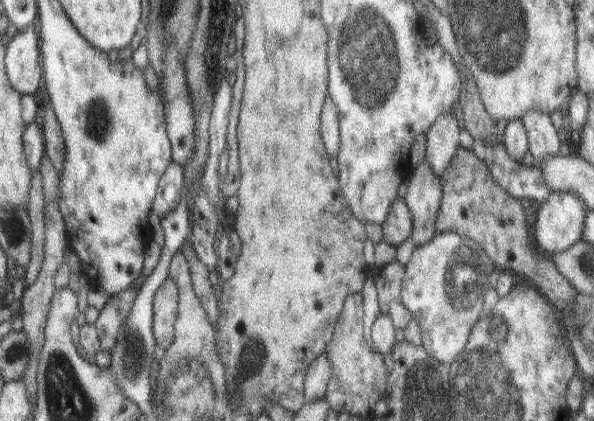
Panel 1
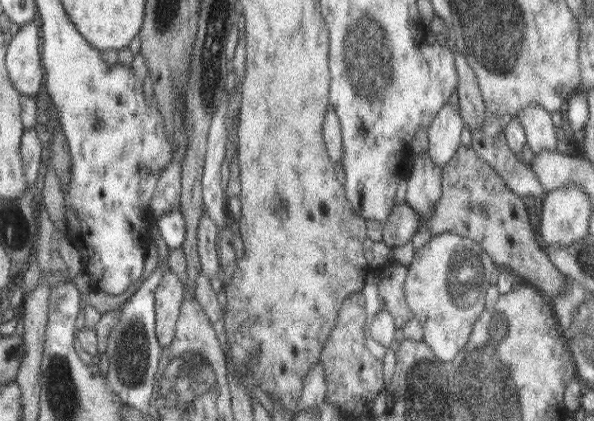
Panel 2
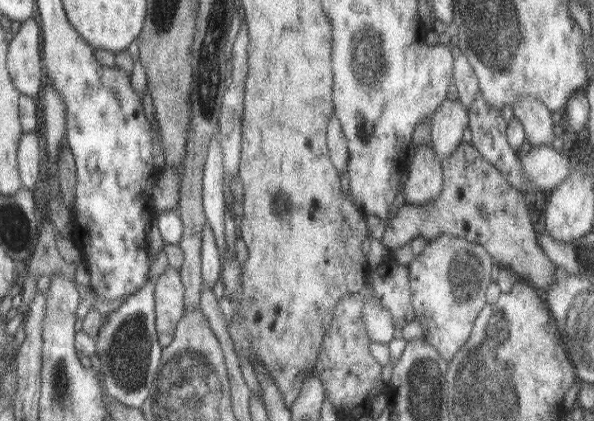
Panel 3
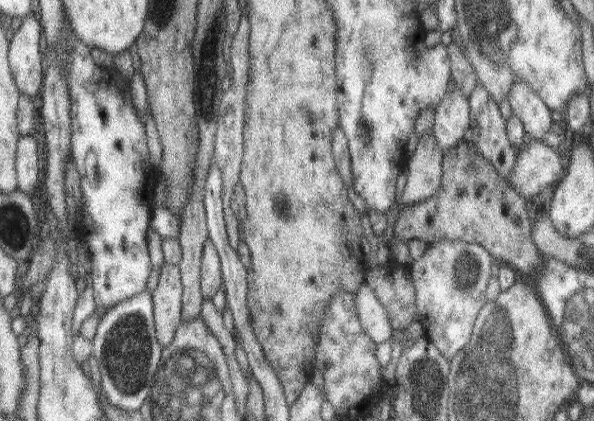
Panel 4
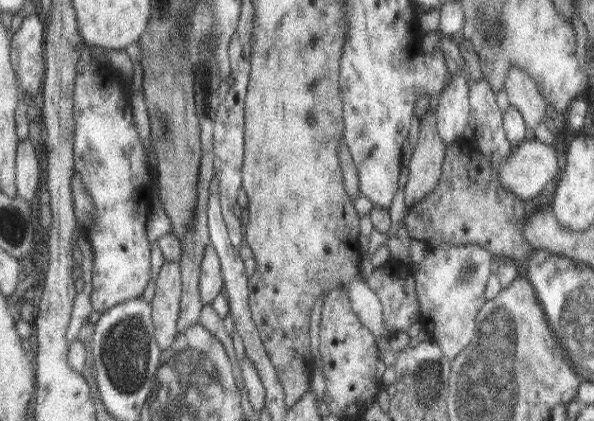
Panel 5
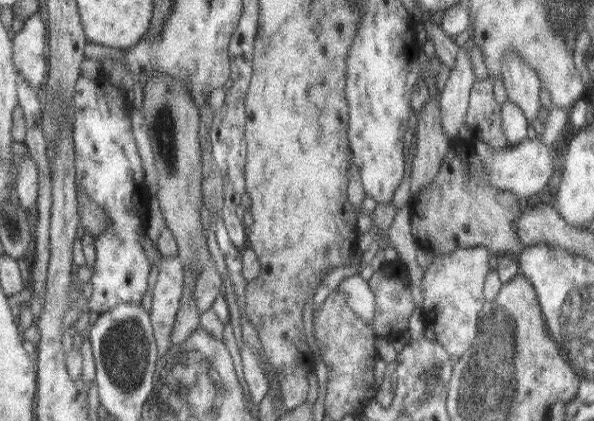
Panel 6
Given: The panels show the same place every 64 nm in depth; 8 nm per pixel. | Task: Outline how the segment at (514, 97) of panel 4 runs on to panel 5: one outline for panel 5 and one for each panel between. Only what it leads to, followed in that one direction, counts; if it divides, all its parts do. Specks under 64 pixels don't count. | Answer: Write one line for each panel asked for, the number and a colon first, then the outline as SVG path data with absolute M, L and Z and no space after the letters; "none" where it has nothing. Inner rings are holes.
5: M511 66L507 72L505 90L503 90L507 92L509 104L517 108L517 112L521 112L521 116L525 118L525 124L533 130L545 118L545 98L539 94L539 88L535 84L537 82L527 72Z

